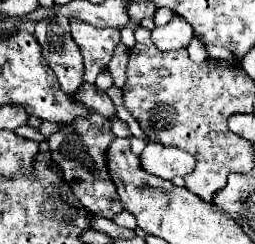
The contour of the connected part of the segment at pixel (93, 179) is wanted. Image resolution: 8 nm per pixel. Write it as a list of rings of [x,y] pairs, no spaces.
[[[89,108],[89,116],[81,116],[81,120],[73,120],[73,124],[59,126],[59,130],[47,138],[49,154],[63,168],[65,182],[73,188],[77,200],[91,214],[109,220],[113,220],[123,210],[121,198],[117,196],[117,186],[113,180],[109,180],[109,166],[105,160],[105,152],[115,138],[117,136],[111,132],[111,122],[93,112],[93,108]]]

